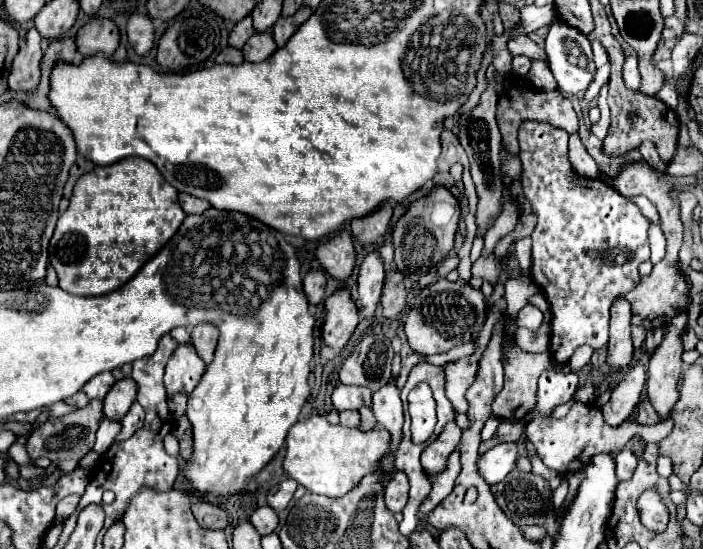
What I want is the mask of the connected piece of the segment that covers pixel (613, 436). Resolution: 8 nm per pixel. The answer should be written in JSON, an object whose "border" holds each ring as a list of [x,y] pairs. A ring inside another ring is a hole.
{"border":[[[576,400],[572,404],[570,412],[560,420],[544,420],[544,418],[532,420],[526,427],[526,434],[530,442],[536,446],[538,456],[542,458],[542,462],[550,470],[556,470],[560,474],[568,474],[572,468],[582,470],[596,454],[604,454],[604,452],[606,454],[618,454],[634,434],[640,436],[646,443],[660,442],[668,436],[673,426],[672,420],[650,426],[636,424],[636,422],[628,420],[628,422],[622,422],[618,428],[610,428],[604,422],[604,418],[596,406],[590,406],[590,404]],[[586,448],[590,448],[590,456],[578,458]]]}

